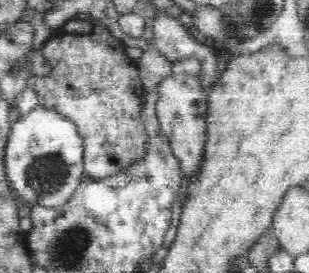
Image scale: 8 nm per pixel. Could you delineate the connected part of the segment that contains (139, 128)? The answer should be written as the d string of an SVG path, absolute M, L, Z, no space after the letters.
M89 17L88 19L72 18L63 24L61 29L55 32L54 38L51 43L43 47L40 51L44 54L46 62L53 66L53 73L48 77L29 77L27 81L27 87L35 90L39 106L47 109L55 110L61 115L65 115L72 122L75 122L77 129L80 133L81 141L83 142L83 167L85 176L89 178L106 178L108 175L116 175L123 167L128 168L132 164L136 164L138 160L142 160L146 156L146 150L148 150L148 133L146 133L146 125L141 117L141 108L144 98L144 93L139 89L140 80L139 72L137 68L138 61L131 59L126 52L127 46L122 44L120 39L116 39L112 35L112 30L106 27L104 23L98 21L98 19Z

